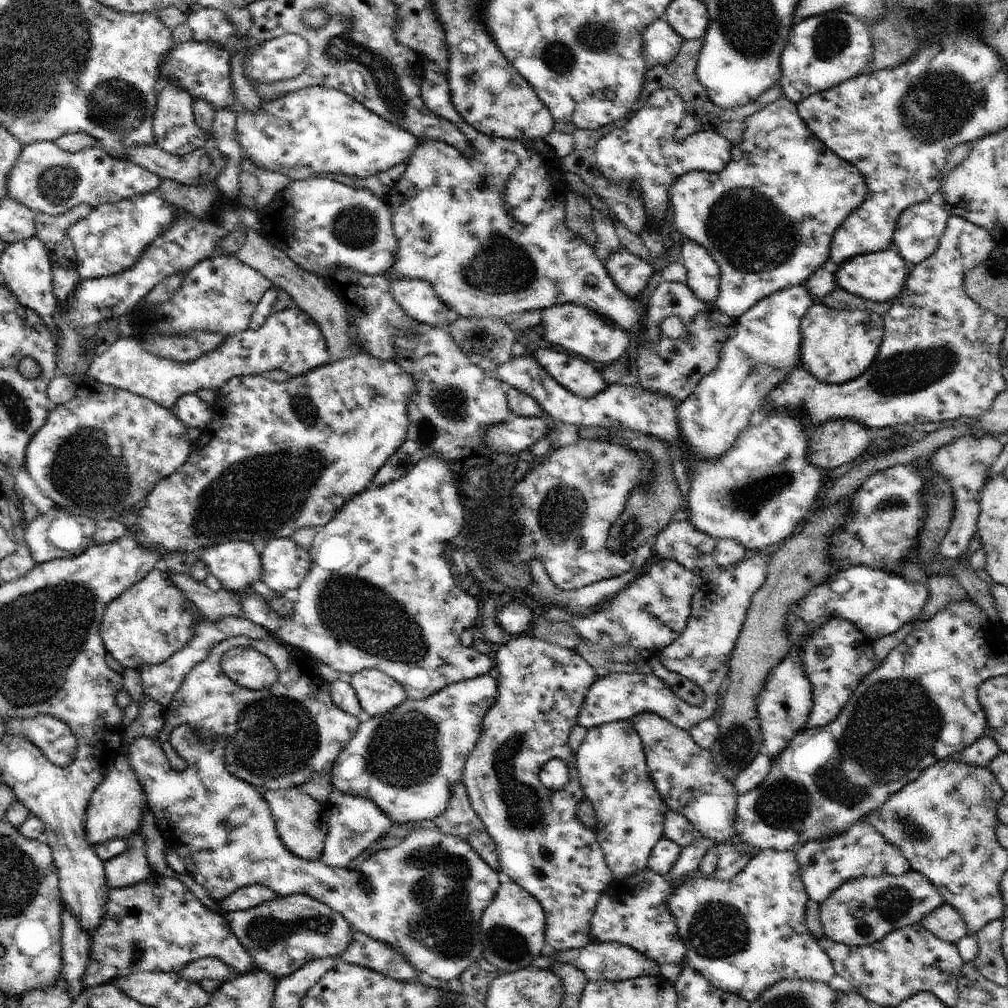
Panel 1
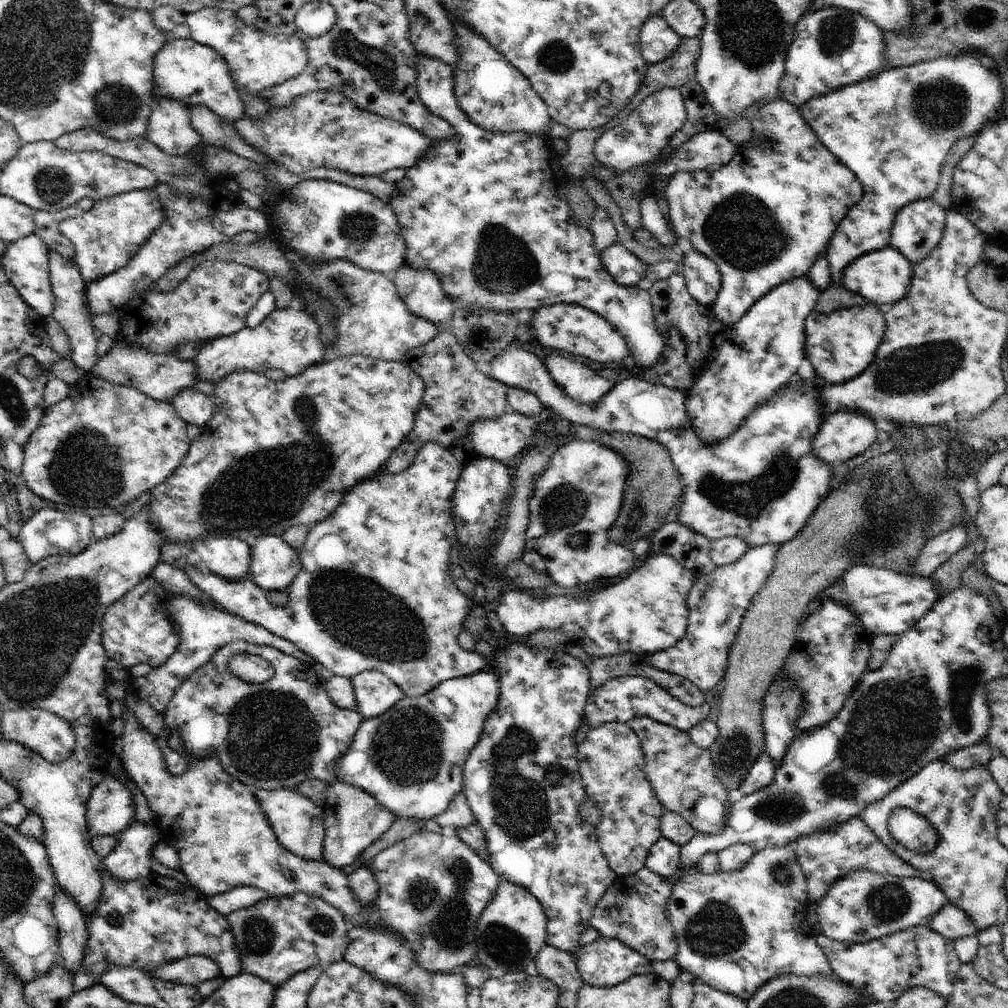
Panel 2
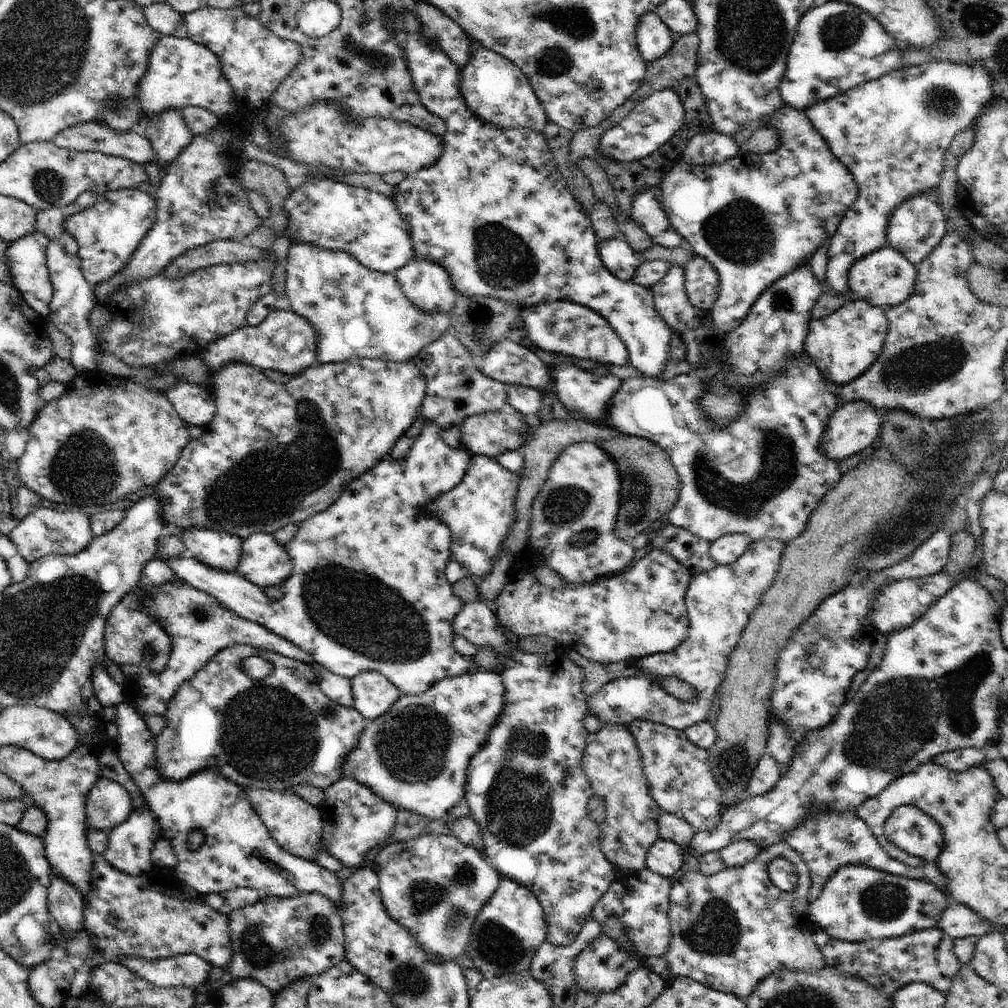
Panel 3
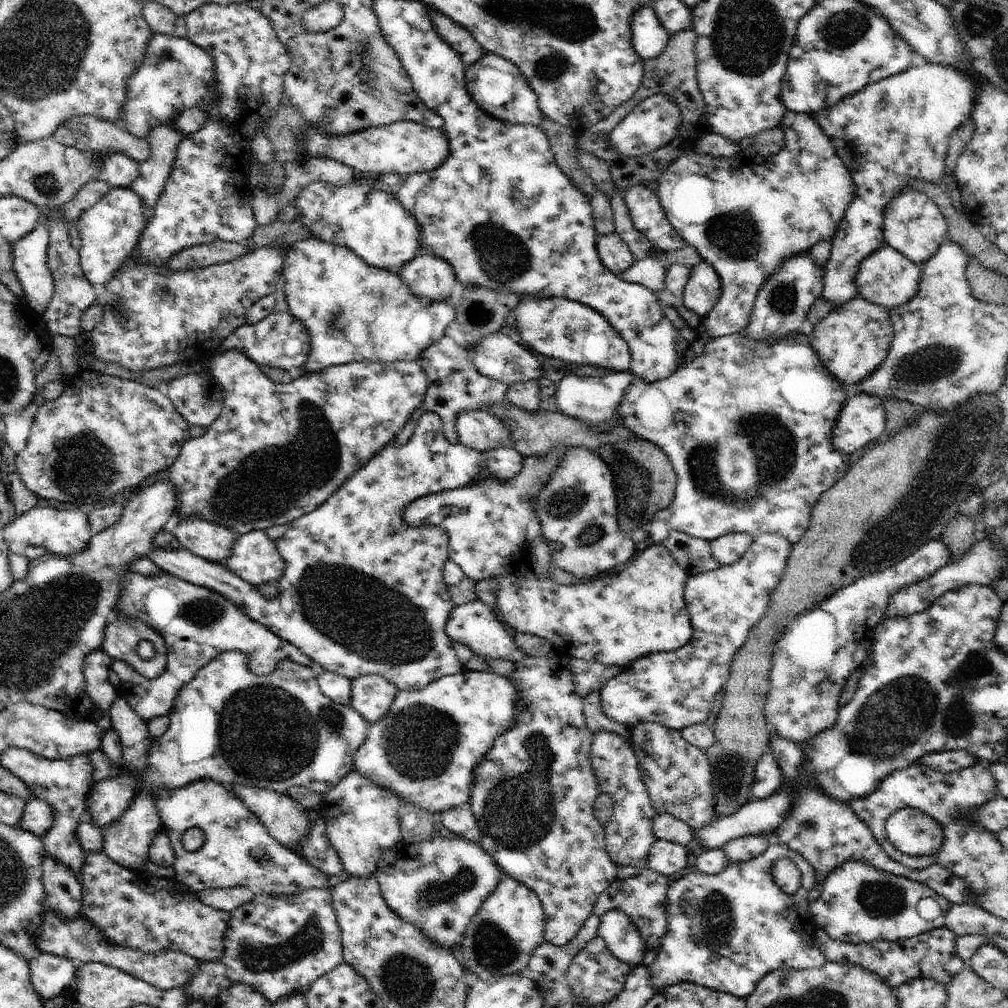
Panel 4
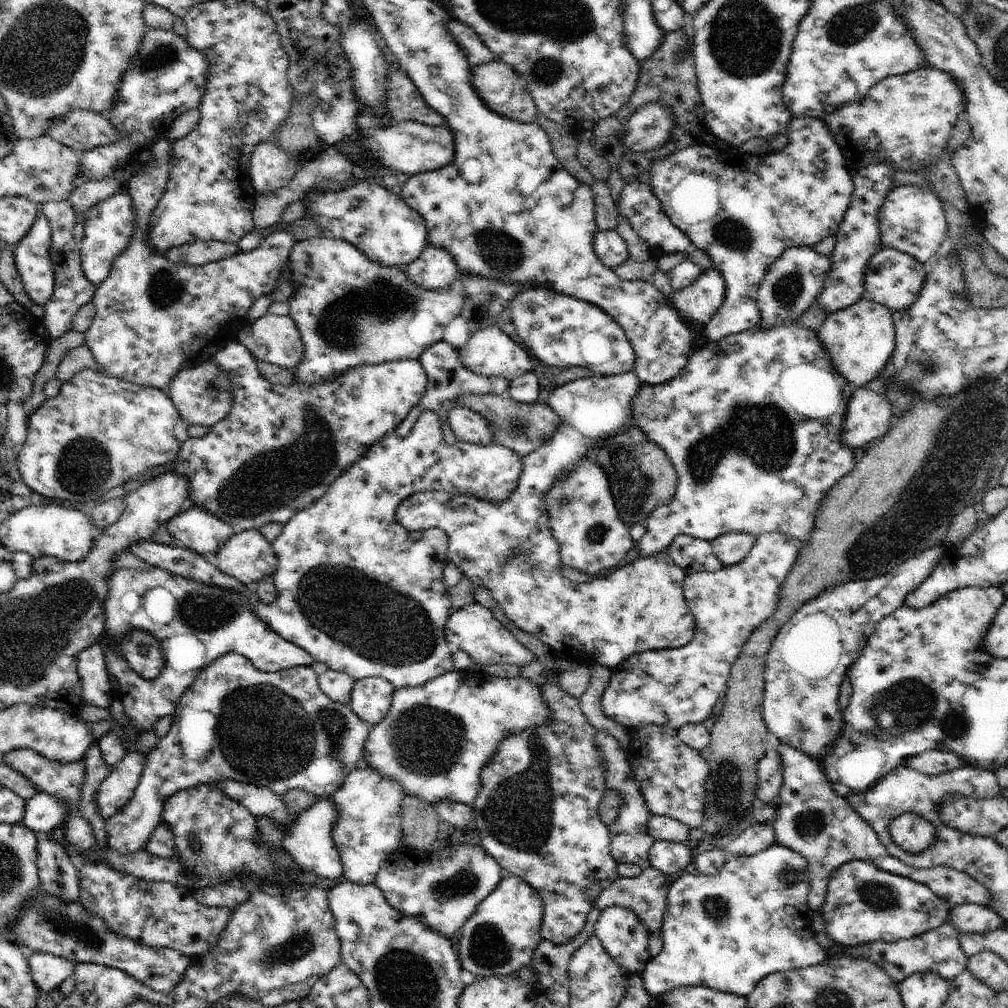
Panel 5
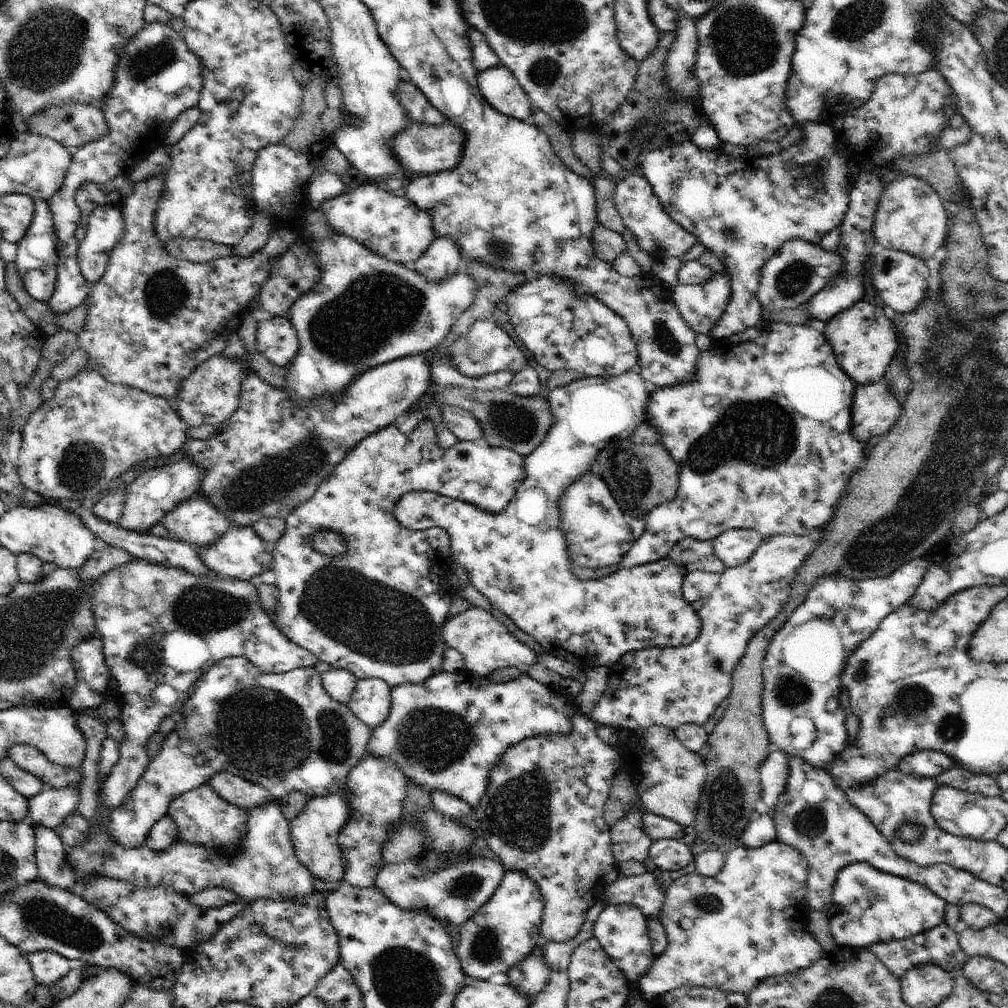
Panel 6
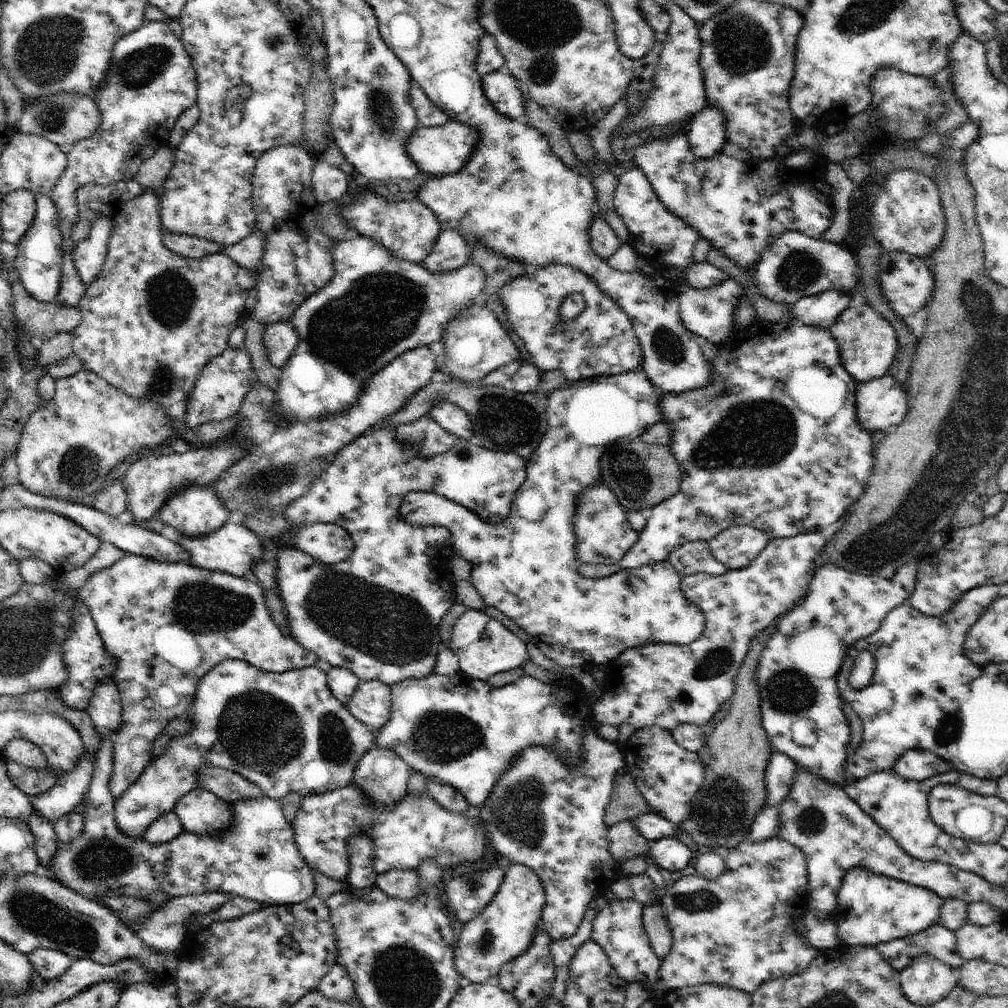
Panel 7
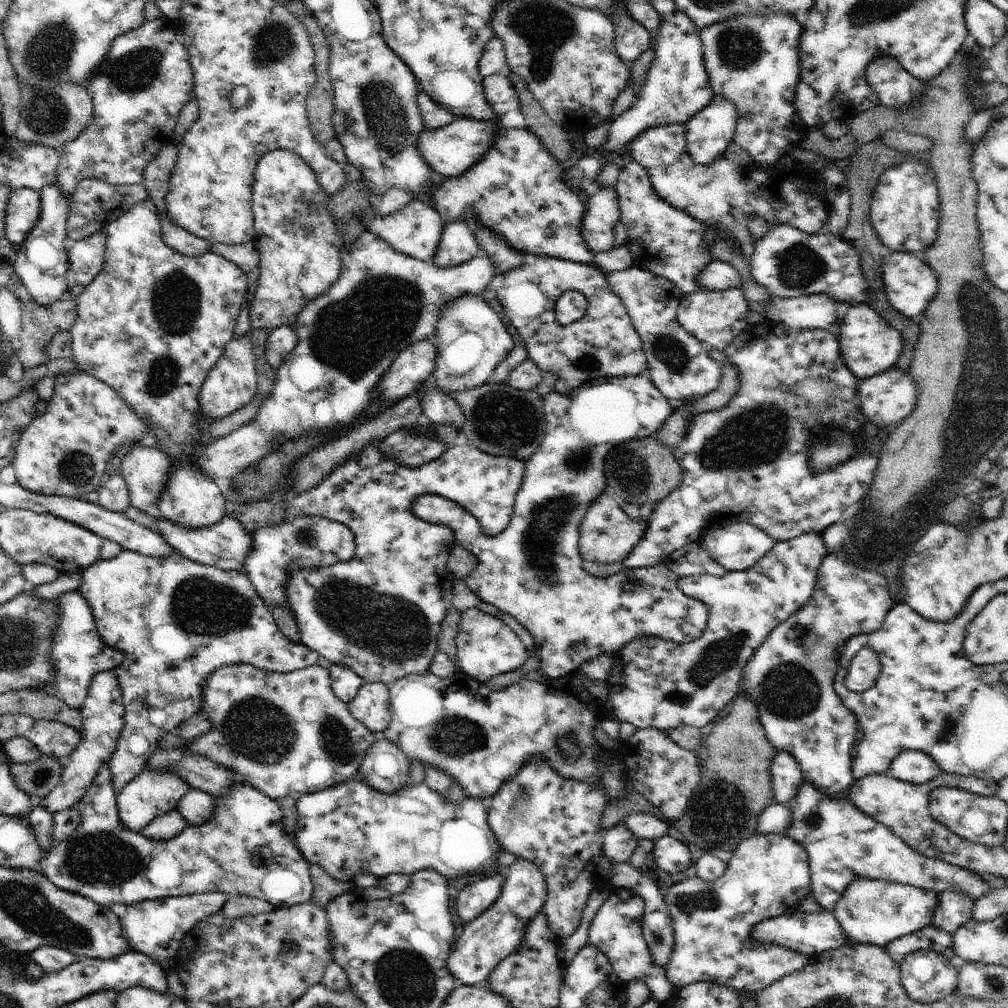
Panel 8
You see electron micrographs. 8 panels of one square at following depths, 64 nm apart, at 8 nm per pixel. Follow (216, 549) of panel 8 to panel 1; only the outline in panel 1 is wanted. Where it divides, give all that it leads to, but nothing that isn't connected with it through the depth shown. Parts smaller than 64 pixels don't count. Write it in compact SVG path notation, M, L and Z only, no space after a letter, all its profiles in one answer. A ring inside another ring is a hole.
M270 539L266 542L266 547L261 553L261 563L263 564L263 573L260 580L260 588L270 591L288 591L297 589L305 576L311 569L311 556L308 550L304 550L293 539Z

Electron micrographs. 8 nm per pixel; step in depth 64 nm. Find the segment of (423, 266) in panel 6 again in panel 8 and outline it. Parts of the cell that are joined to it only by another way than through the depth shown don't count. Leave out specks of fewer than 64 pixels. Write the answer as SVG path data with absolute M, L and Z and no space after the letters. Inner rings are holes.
M456 220L444 228L438 254L429 262L434 266L459 266L476 257L479 248L473 223Z

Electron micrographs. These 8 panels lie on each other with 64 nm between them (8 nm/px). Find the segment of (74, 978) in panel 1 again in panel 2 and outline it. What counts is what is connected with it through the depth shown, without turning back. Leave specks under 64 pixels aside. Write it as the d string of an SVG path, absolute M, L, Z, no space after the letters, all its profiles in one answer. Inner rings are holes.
M55 888L55 907L53 908L59 926L59 947L61 948L63 967L74 978L87 950L89 929L86 917L80 912L67 892Z

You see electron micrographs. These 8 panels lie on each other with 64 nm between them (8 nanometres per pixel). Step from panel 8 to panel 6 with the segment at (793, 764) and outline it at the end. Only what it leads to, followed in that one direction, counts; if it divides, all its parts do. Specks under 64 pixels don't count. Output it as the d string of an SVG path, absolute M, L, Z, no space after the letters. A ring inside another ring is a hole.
M774 751L760 765L761 808L771 811L786 788L789 775L788 756L785 752Z

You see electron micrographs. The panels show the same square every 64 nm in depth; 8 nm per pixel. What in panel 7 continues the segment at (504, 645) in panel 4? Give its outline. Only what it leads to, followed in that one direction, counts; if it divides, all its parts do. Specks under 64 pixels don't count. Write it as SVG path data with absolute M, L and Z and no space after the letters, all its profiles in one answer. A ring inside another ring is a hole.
M468 609L454 623L454 630L447 646L459 660L459 669L476 681L486 682L491 676L515 668L523 668L530 659L526 644L502 622L490 617L483 610Z

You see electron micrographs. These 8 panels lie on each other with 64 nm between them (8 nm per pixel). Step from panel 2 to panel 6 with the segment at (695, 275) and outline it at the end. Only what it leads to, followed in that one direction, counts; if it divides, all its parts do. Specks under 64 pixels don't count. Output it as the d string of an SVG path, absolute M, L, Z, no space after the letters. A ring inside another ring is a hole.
M726 272L714 273L702 284L676 285L672 289L672 300L686 324L706 335L723 316L732 292Z

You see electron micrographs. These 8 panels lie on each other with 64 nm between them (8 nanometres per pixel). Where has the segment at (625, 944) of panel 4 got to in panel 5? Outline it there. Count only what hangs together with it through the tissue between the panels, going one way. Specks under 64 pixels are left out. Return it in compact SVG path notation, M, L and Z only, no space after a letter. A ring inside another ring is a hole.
M619 906L603 910L595 926L595 936L629 974L644 972L650 960L649 932L635 912Z

